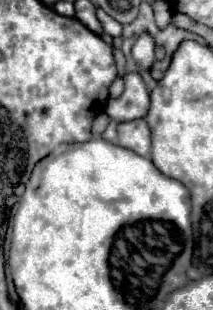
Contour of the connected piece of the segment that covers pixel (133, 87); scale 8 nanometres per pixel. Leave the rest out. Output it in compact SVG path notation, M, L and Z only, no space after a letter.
M138 72L124 76L124 92L116 100L108 100L106 114L116 122L126 122L134 118L144 118L148 114L148 90Z

